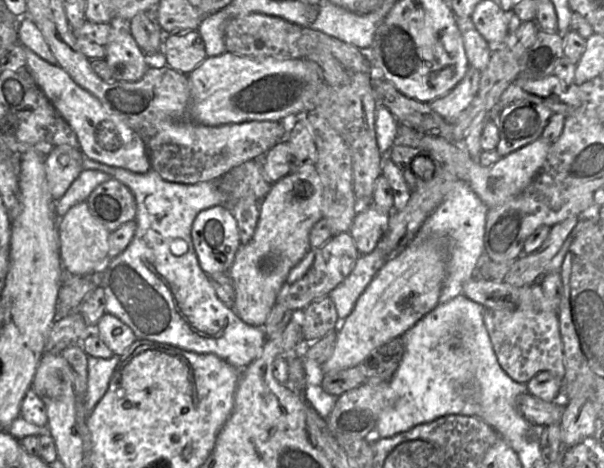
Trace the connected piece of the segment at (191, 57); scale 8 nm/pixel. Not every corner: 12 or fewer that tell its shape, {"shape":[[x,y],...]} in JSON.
{"shape":[[198,31],[165,35],[163,62],[187,75],[206,57]]}

